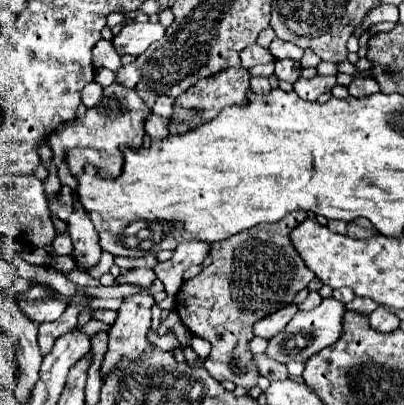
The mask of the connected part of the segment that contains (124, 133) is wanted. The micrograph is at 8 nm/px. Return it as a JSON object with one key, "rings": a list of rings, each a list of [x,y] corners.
{"rings":[[[111,84],[111,98],[121,102],[121,112],[117,116],[109,116],[103,112],[105,110],[103,106],[95,106],[87,112],[85,118],[75,118],[73,122],[61,124],[47,140],[47,144],[53,152],[51,162],[57,168],[57,176],[61,180],[61,186],[69,186],[71,192],[77,190],[77,178],[71,174],[71,170],[65,162],[67,150],[71,150],[71,148],[95,148],[95,150],[105,150],[111,156],[123,156],[123,148],[137,150],[143,146],[143,136],[145,136],[143,124],[145,124],[145,118],[149,114],[149,106],[139,98],[139,94],[135,90],[125,88],[121,84]]]}

